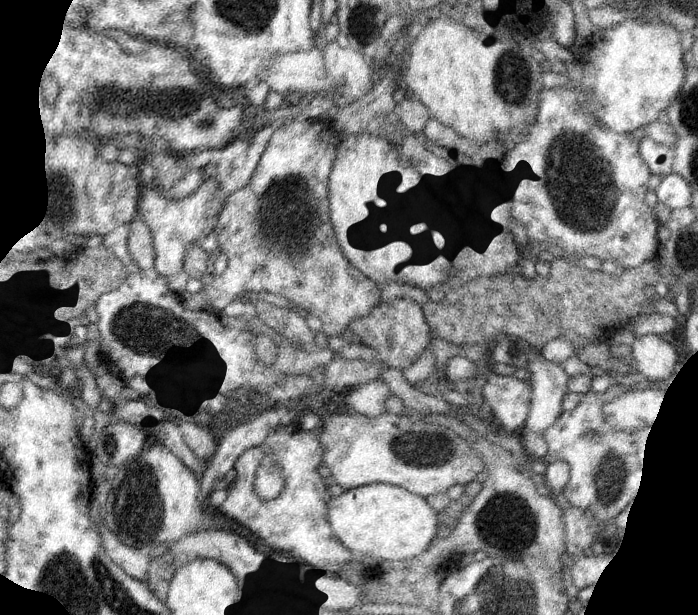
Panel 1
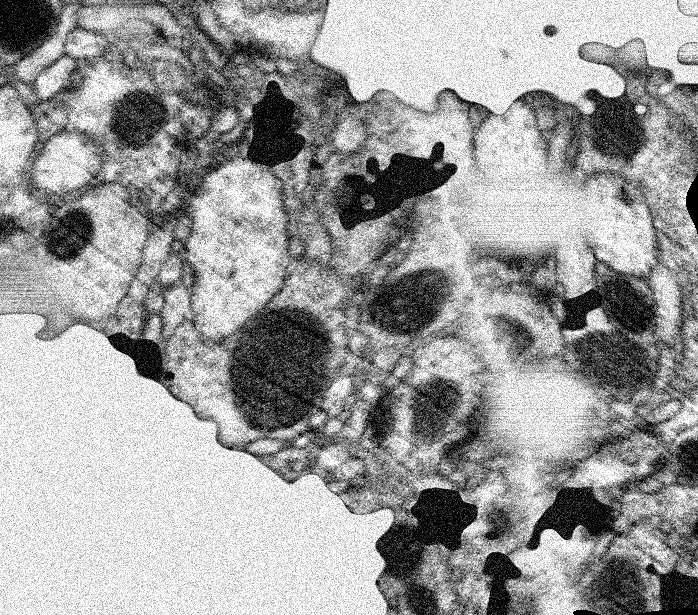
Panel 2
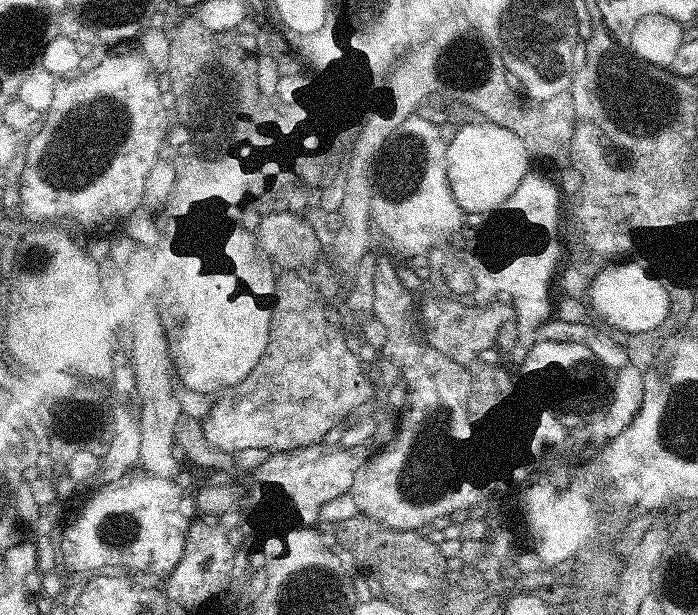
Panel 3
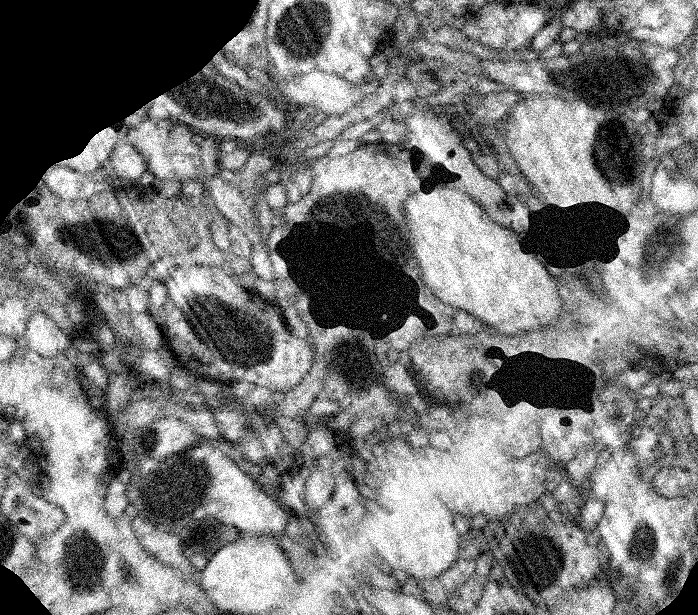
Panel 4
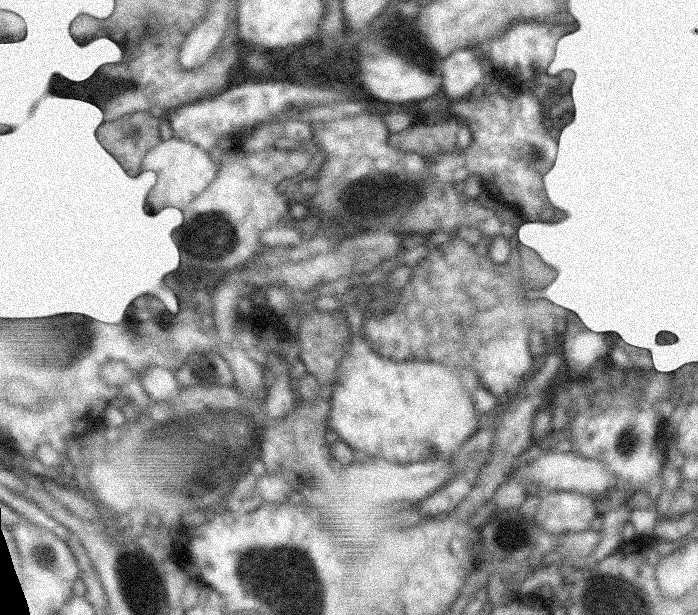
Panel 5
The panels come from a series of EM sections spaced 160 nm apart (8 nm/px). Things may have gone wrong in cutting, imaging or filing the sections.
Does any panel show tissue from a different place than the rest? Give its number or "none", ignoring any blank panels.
none

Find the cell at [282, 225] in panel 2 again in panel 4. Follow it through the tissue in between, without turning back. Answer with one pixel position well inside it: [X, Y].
[467, 259]

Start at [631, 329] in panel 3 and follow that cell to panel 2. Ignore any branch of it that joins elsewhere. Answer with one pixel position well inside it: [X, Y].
[614, 218]

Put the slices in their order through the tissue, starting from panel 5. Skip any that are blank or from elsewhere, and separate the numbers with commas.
5, 3, 1, 4, 2

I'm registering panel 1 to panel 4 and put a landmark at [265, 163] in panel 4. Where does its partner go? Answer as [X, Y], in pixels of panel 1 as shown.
[199, 161]

